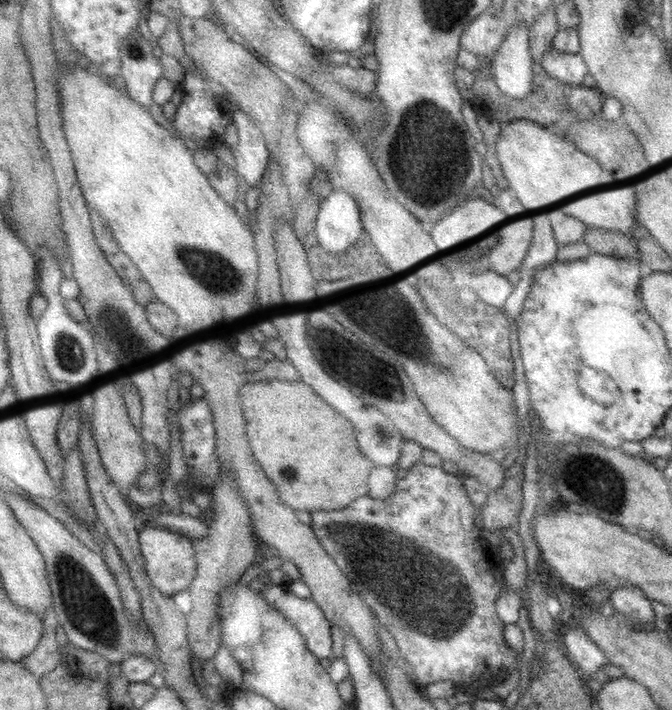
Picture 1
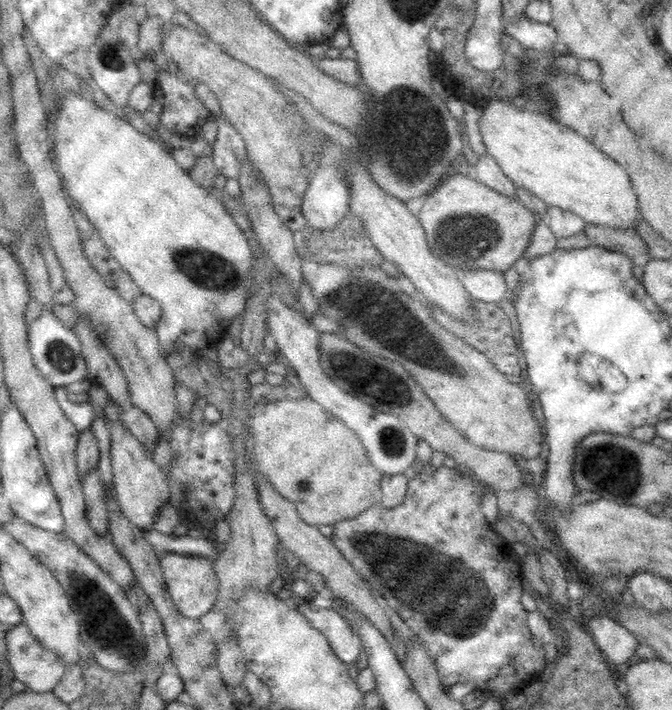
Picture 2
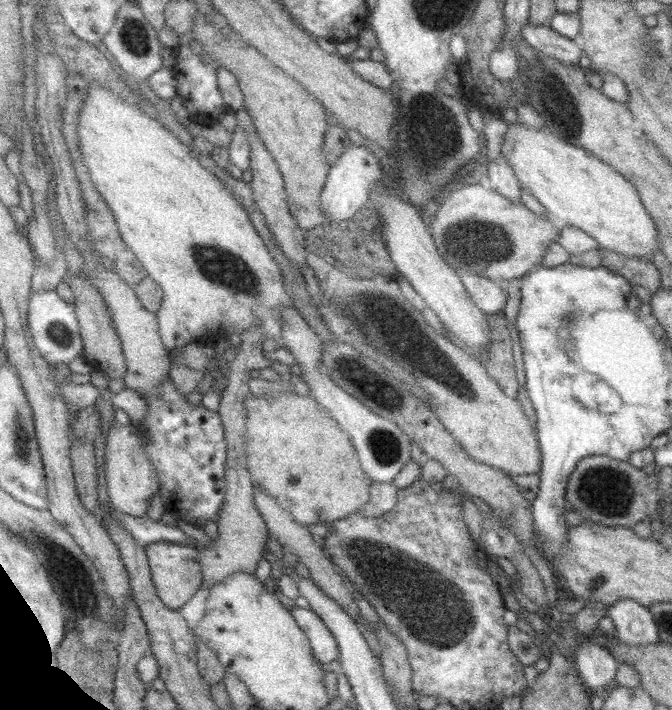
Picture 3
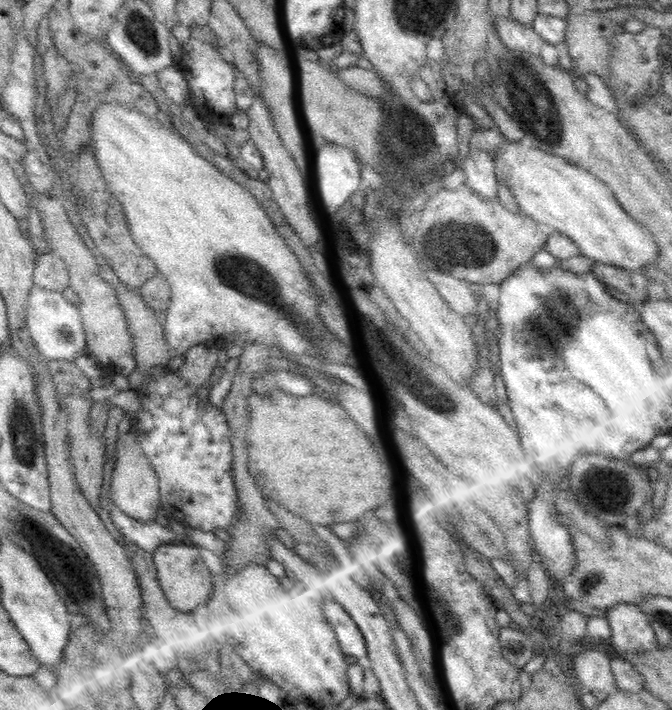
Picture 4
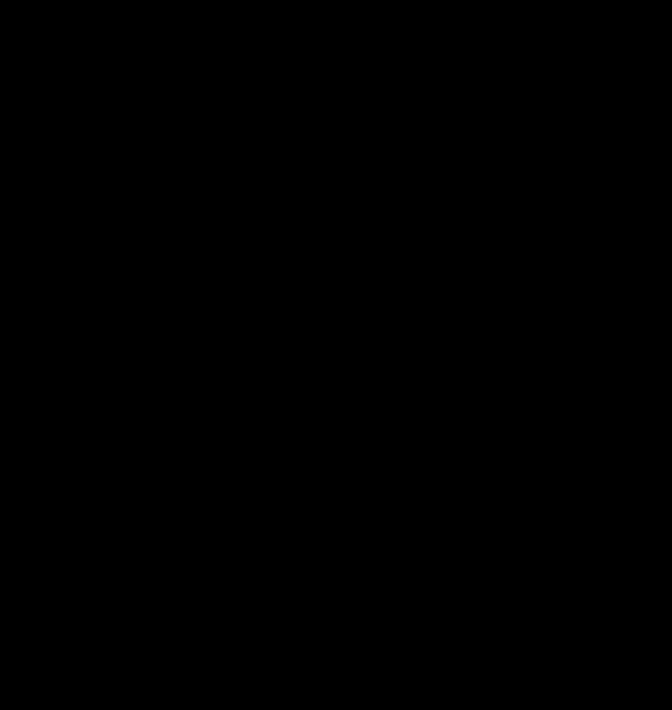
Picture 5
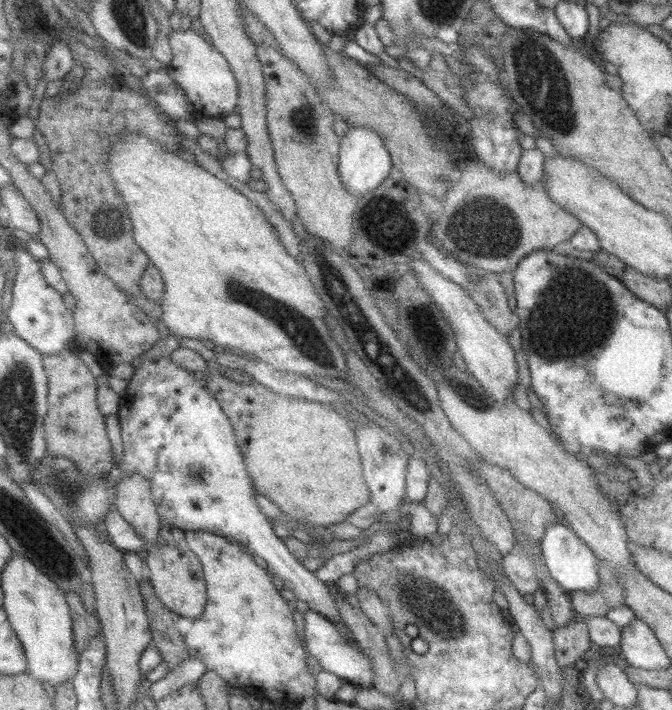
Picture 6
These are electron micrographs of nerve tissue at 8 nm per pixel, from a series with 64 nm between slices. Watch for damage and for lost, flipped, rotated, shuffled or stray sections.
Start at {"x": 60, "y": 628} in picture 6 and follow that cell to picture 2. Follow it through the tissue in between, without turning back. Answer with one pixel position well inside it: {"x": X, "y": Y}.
{"x": 48, "y": 612}

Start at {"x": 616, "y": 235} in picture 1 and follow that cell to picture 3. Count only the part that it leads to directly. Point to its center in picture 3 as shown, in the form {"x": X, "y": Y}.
{"x": 638, "y": 271}

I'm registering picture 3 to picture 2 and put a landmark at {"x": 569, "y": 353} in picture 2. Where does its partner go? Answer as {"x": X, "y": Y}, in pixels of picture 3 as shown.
{"x": 568, "y": 371}

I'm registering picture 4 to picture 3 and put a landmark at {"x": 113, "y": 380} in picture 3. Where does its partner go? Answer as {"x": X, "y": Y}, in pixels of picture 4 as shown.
{"x": 118, "y": 381}

